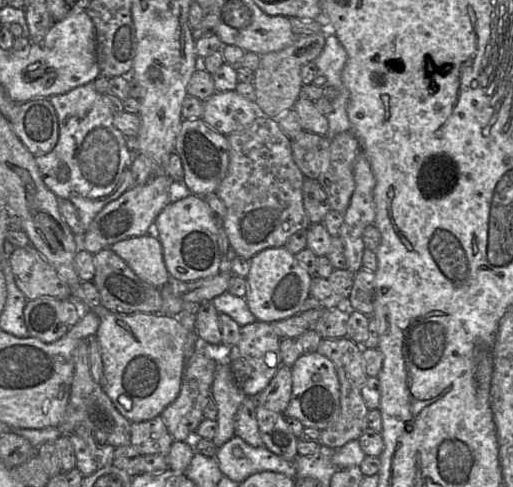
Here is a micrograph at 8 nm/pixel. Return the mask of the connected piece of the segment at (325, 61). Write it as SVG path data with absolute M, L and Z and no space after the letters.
M328 31L325 32L326 36L323 50L313 62L317 65L318 69L320 70L320 74L326 77L328 84L332 85L337 89L346 89L342 81L342 73L348 59L346 50L333 33Z

